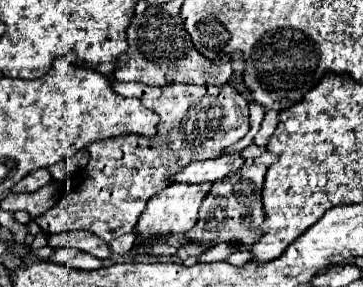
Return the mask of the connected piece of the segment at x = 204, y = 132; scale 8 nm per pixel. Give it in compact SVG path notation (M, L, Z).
M110 81L118 95L136 97L144 107L158 113L158 133L154 137L126 135L124 139L104 139L92 143L90 163L82 171L76 189L68 191L48 213L36 219L46 233L88 231L110 243L124 233L132 233L148 199L170 185L170 177L180 173L188 163L218 159L224 149L242 139L248 129L248 101L232 85L164 85L150 87L144 83Z

